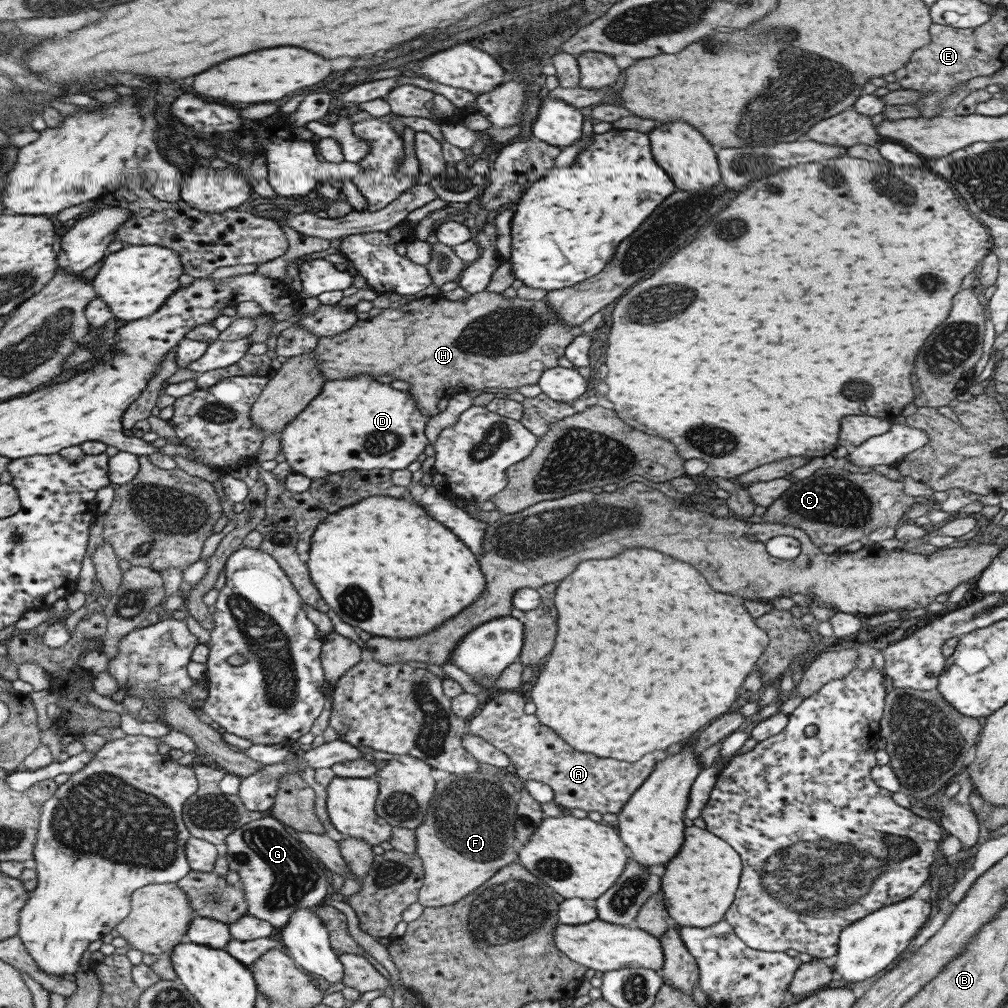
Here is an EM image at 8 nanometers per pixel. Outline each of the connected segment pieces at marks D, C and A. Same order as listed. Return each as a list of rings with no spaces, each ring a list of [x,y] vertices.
[[[359,374],[359,378],[353,378],[353,380],[325,380],[323,387],[320,392],[307,404],[307,406],[295,415],[295,418],[291,419],[279,432],[278,437],[280,438],[280,450],[285,457],[285,462],[289,465],[290,472],[297,472],[297,474],[303,474],[305,478],[323,478],[327,474],[335,474],[335,472],[343,472],[343,470],[373,470],[373,469],[389,469],[403,470],[409,464],[416,460],[419,454],[423,453],[426,444],[431,443],[431,439],[424,432],[425,425],[429,421],[428,416],[423,416],[417,408],[415,408],[415,400],[411,399],[405,392],[397,392],[393,388],[389,388],[387,384],[380,384],[371,380],[369,374]]]
[[[840,467],[819,468],[810,476],[792,480],[765,511],[761,522],[793,526],[802,530],[814,544],[845,546],[855,540],[863,541],[872,530],[883,526],[896,528],[906,512],[919,501],[902,491],[902,481],[890,480],[877,472],[850,473]]]
[[[500,691],[492,699],[481,704],[478,712],[468,719],[464,732],[481,737],[491,746],[503,752],[507,756],[510,766],[514,767],[515,776],[522,781],[533,779],[549,786],[554,794],[552,802],[559,808],[579,809],[586,813],[595,811],[601,815],[605,813],[617,815],[633,791],[637,790],[639,785],[651,774],[658,758],[664,756],[663,752],[651,752],[651,754],[645,754],[639,758],[638,761],[623,762],[579,752],[559,738],[559,735],[555,734],[553,730],[543,726],[534,714],[525,714],[523,704],[525,702],[523,702],[520,691]]]

